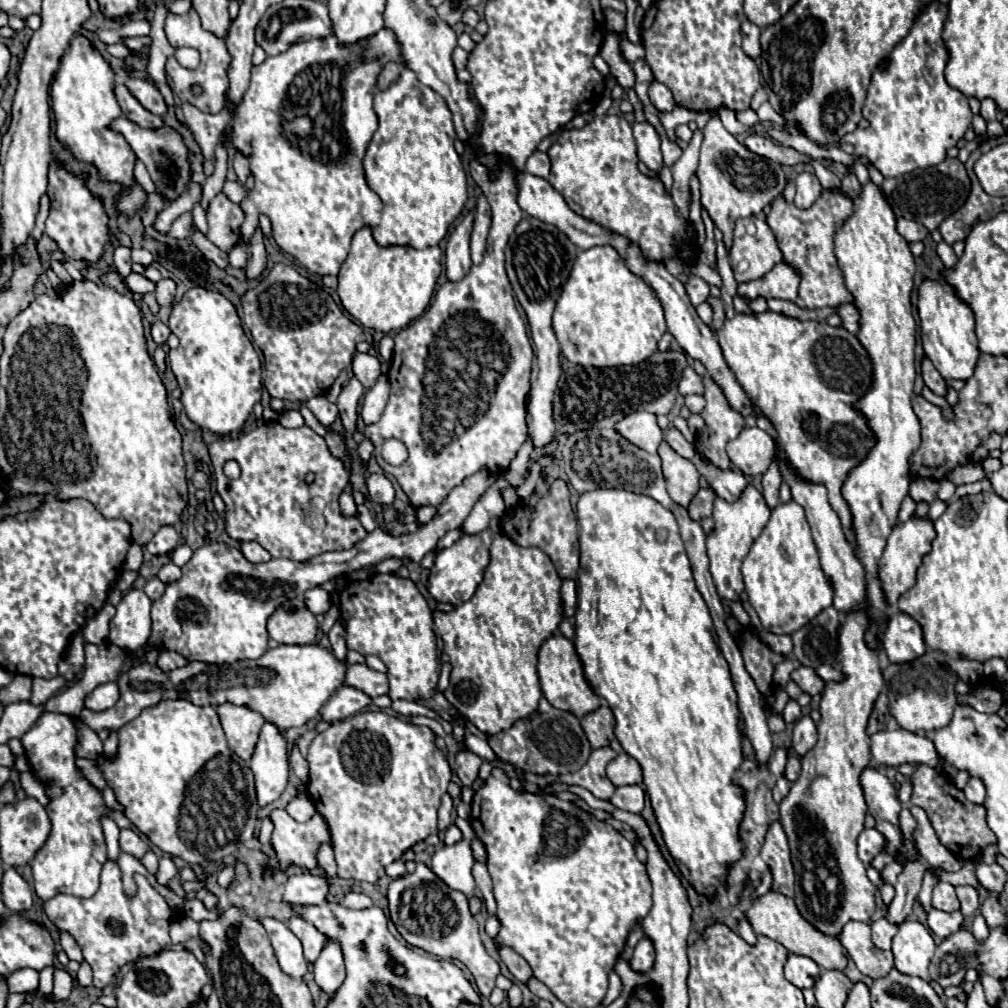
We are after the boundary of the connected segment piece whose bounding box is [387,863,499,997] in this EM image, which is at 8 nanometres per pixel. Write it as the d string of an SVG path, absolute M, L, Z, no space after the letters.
M417 863L417 871L413 875L407 873L391 881L387 899L391 921L409 945L415 945L437 957L461 961L473 973L479 993L485 997L491 995L495 977L499 975L499 965L487 955L479 937L477 923L469 911L467 897L461 891L447 887L429 867Z

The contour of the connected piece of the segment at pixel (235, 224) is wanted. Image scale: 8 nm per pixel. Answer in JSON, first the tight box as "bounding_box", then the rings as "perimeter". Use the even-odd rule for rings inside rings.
{"bounding_box":[207,193,245,253],"perimeter":[[[219,193],[213,197],[207,211],[207,223],[209,223],[207,239],[221,251],[229,253],[241,241],[243,221],[245,213],[241,211],[241,207],[237,203],[231,203],[225,193]]]}

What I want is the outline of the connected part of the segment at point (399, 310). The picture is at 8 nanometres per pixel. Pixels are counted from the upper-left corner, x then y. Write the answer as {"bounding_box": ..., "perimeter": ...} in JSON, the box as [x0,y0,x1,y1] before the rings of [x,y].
{"bounding_box":[337,227,441,331],"perimeter":[[[361,227],[353,235],[351,251],[339,271],[337,293],[343,307],[365,327],[375,331],[399,331],[417,319],[429,305],[437,277],[441,273],[441,249],[439,247],[381,247],[373,239],[371,227]]]}

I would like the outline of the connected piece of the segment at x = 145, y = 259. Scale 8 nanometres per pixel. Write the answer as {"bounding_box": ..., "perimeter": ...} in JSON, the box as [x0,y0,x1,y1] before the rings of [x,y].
{"bounding_box":[131,248,154,266],"perimeter":[[[143,248],[131,249],[131,258],[132,262],[141,264],[143,266],[148,266],[154,262],[153,255]]]}

